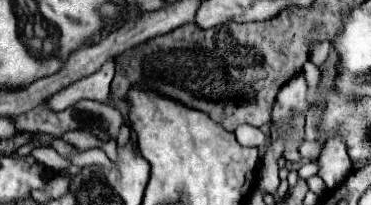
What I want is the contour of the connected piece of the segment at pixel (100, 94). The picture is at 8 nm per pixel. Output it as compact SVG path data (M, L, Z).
M109 59L109 63L105 63L105 67L101 67L97 73L87 75L87 77L75 81L73 85L69 85L67 89L63 89L61 93L53 95L49 99L49 109L63 111L69 105L73 105L85 97L95 99L95 101L107 101L113 73L115 73L115 63L113 63L113 59Z

